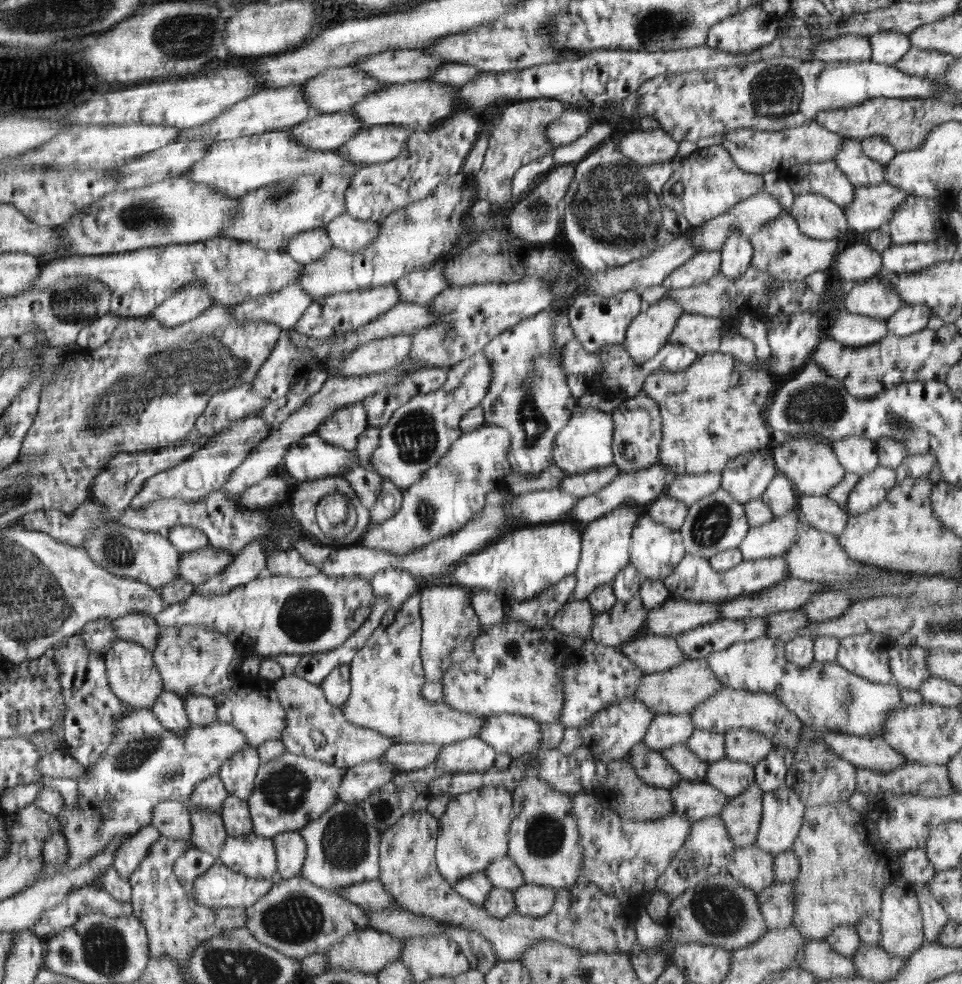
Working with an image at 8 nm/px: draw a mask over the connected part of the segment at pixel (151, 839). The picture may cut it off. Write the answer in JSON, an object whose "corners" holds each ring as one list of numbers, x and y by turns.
{"corners":[[150,824,140,829,136,834,124,839,122,847,115,853,114,868,122,879,129,881,132,874,142,865,143,860,150,855,151,845,160,838,159,829]]}

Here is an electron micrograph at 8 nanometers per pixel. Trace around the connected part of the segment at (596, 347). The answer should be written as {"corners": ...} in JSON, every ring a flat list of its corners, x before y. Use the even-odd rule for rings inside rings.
{"corners":[[585,291,582,295,576,294,575,302,566,311,575,335,582,341,589,353,597,354,604,351,610,343,623,343,627,328,634,322,634,316,640,312,640,296,636,291,627,291,613,298,598,297,595,293]]}

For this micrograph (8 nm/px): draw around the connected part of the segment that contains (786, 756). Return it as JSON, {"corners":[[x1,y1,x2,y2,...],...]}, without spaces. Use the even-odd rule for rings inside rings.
{"corners":[[775,747,755,768,755,783,764,792,777,790,786,782,793,762,794,750]]}

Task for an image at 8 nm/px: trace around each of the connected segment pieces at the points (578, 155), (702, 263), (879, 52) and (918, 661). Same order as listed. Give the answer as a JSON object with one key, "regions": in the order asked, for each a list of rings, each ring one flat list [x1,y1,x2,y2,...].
{"regions":[[[594,122,578,139,570,144,560,146,554,150,554,164,568,165,570,163,584,160,590,153,598,149,606,140,612,136,612,128,607,123]],[[716,251,699,252,694,259,690,259,683,267,676,268,663,281,666,292,690,288,693,285,707,283,722,272,722,253]],[[878,31,869,39,871,59,878,64,895,66,911,48,909,35,892,31]],[[892,646,888,649,893,683,904,689,919,690,928,677,928,649,920,646]]]}

